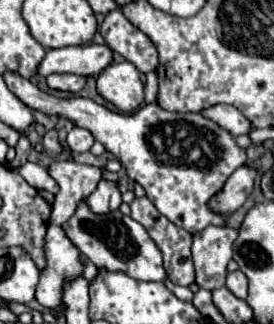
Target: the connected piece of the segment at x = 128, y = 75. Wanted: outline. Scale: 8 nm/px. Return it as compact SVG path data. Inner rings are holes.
M110 64L98 76L98 94L120 112L134 112L144 104L144 84L134 64Z

